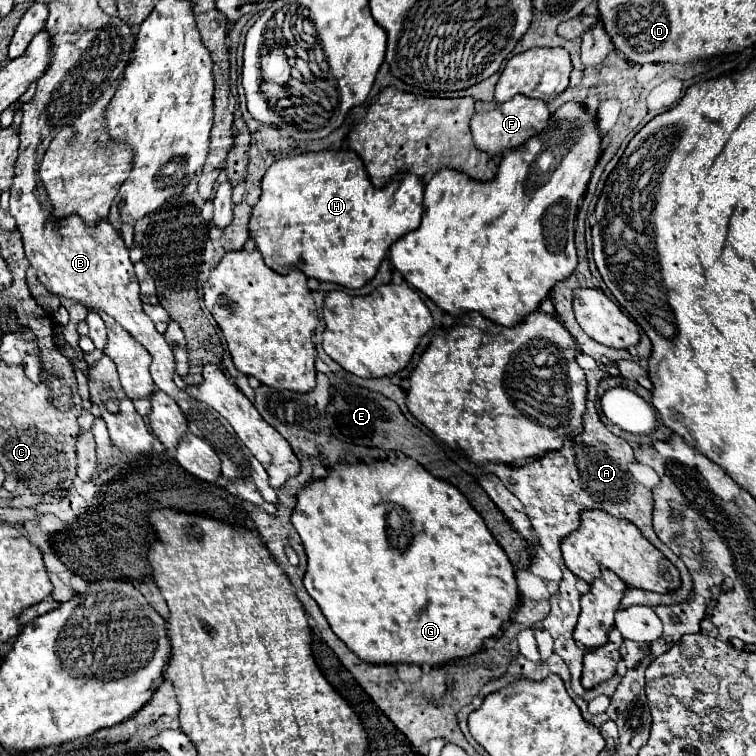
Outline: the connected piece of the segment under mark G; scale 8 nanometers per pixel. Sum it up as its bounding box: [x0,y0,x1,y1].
[292,458,520,668]

